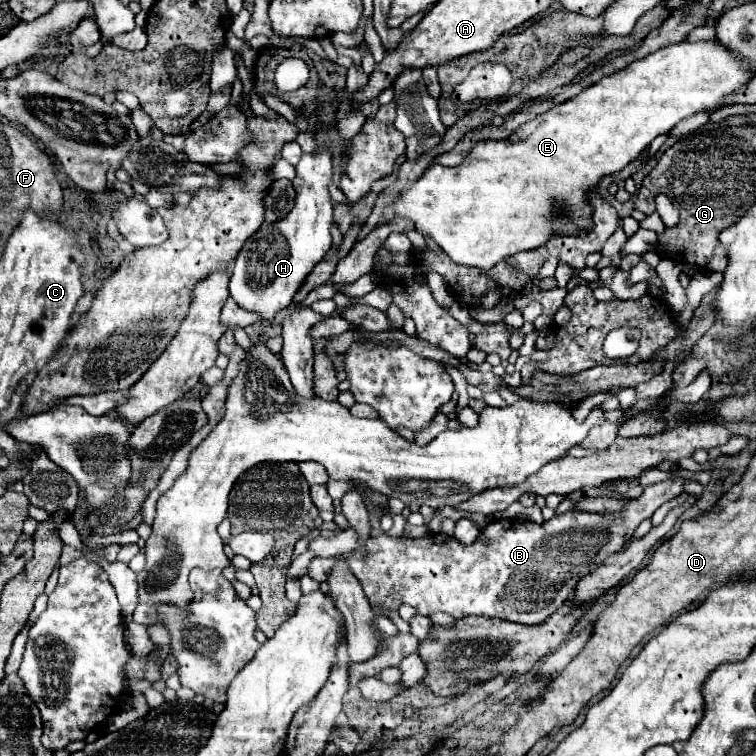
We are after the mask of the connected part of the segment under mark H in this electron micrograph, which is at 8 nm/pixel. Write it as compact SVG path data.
M319 149L315 155L303 153L295 169L295 207L285 219L267 225L269 233L275 233L275 237L279 235L281 239L285 239L285 243L261 243L261 231L257 231L239 251L229 281L229 295L235 299L235 303L261 315L265 323L271 323L281 309L293 303L293 295L299 291L299 285L303 285L307 273L311 273L311 269L325 257L327 249L331 249L333 245L329 233L333 223L333 203L327 189L329 181L333 179L329 151Z

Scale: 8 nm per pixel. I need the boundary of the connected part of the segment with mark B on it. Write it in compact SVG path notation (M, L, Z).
M669 479L669 481L653 483L653 485L645 487L643 493L641 493L637 499L629 501L629 503L627 503L627 509L621 509L619 513L579 513L579 511L565 511L565 513L561 513L561 515L557 515L557 517L553 517L553 519L549 519L549 521L543 521L541 525L539 525L539 523L533 523L533 521L521 521L521 519L497 519L497 521L491 521L491 523L479 533L479 537L475 539L475 543L471 543L471 545L463 545L463 543L459 543L455 537L445 535L445 533L431 533L431 537L423 537L423 539L409 539L409 537L399 537L399 539L395 539L395 537L387 537L387 535L383 533L383 535L379 535L379 537L371 537L371 539L365 543L367 547L363 547L363 553L351 551L349 555L345 553L343 557L347 557L347 563L351 563L351 573L355 573L357 581L359 581L361 587L365 589L367 599L369 599L369 603L371 603L371 607L373 607L375 613L389 615L391 609L399 609L401 603L407 603L407 605L411 605L419 615L431 615L431 613L443 611L443 613L447 613L447 615L451 615L451 617L455 617L455 619L461 619L461 617L467 617L467 615L485 615L485 617L507 619L507 621L523 623L523 625L539 625L539 623L547 621L547 617L549 617L551 613L555 613L555 611L563 605L563 601L565 601L567 597L573 595L573 591L575 591L575 587L577 587L577 581L579 581L581 577L585 577L585 575L589 575L591 571L595 571L611 553L617 553L617 551L633 537L633 533L635 533L635 529L639 527L639 523L641 523L643 519L649 519L663 503L671 501L673 497L677 497L677 495L683 491L683 485L685 485L685 479Z

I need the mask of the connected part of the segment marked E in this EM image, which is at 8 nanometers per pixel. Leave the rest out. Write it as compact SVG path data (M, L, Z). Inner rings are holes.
M683 41L663 47L627 65L625 71L603 77L577 97L553 105L549 111L521 125L505 141L481 141L481 147L471 149L461 165L431 165L409 191L395 199L395 213L397 217L415 221L415 229L431 235L455 263L477 269L491 269L519 251L535 251L555 235L591 231L589 191L597 189L603 177L619 173L657 135L667 133L681 119L717 109L721 99L747 85L753 73L743 71L741 59L717 41Z

